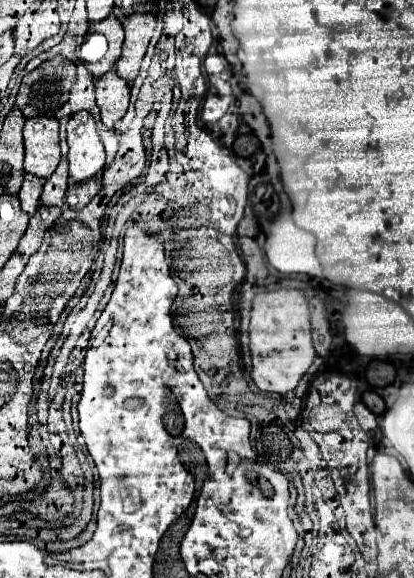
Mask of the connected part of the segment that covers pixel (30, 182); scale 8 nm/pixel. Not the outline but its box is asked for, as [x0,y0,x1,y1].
[18,173,42,215]

